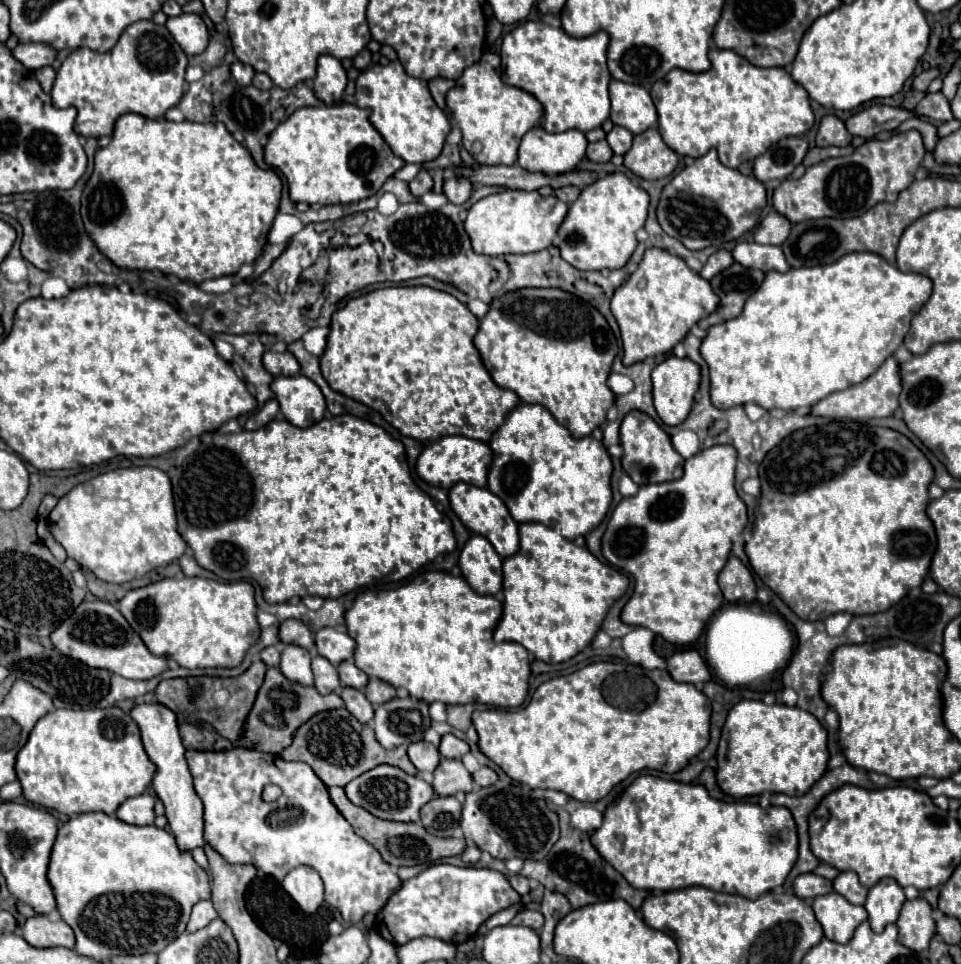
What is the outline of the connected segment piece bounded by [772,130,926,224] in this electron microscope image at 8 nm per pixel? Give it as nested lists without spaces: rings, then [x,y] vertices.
[[[918,130],[898,132],[888,140],[868,140],[846,158],[830,158],[814,164],[798,180],[786,178],[772,196],[772,206],[791,223],[812,218],[854,218],[880,202],[894,202],[900,190],[908,188],[926,150]]]

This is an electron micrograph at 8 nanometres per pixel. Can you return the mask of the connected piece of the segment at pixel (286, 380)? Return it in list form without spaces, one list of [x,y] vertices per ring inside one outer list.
[[[276,376],[272,382],[272,392],[280,402],[280,412],[284,418],[300,428],[312,426],[324,418],[326,400],[320,388],[306,376]]]

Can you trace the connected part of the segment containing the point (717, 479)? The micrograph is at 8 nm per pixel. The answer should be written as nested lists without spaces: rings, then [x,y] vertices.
[[[712,446],[686,460],[682,478],[640,486],[636,496],[624,498],[614,508],[602,538],[602,554],[612,566],[632,574],[636,580],[634,594],[622,610],[622,622],[650,628],[664,640],[686,646],[700,636],[708,618],[722,606],[724,598],[718,588],[718,574],[728,560],[732,540],[748,524],[746,504],[736,494],[734,468],[736,450],[732,446]]]

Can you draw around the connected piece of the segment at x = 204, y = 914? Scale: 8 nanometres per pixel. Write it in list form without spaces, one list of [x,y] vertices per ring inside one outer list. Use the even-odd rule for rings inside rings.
[[[210,900],[200,902],[200,904],[196,904],[196,908],[192,910],[192,918],[190,918],[186,930],[188,930],[188,932],[196,932],[196,930],[208,926],[214,918],[218,918],[218,914],[216,914],[212,902],[210,902]]]

